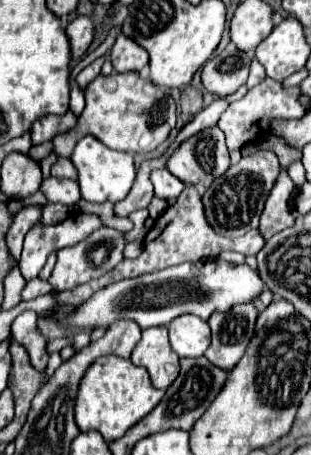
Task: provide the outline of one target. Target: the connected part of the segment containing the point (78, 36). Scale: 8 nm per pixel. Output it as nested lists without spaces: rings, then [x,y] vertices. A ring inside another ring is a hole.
[[[77,16],[73,22],[69,22],[67,38],[71,42],[71,60],[79,62],[87,54],[91,42],[93,42],[93,22],[91,22],[91,18]]]

